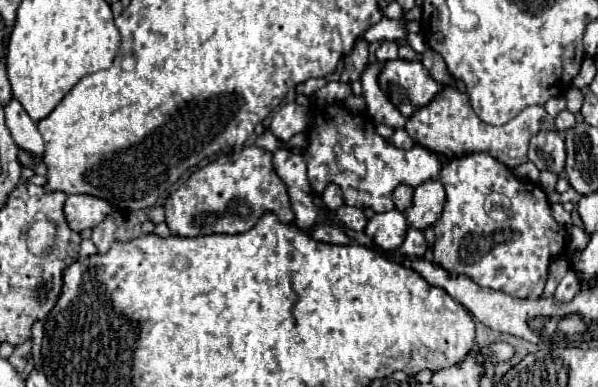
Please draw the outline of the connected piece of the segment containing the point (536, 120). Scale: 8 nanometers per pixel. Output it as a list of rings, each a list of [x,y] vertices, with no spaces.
[[[443,87],[435,95],[435,99],[425,107],[419,107],[407,119],[405,125],[405,131],[417,145],[437,155],[443,155],[447,159],[457,159],[463,155],[471,155],[475,151],[483,151],[489,153],[493,159],[505,163],[509,169],[527,163],[527,149],[533,135],[537,135],[539,131],[553,131],[553,129],[555,129],[555,121],[543,107],[525,107],[515,119],[511,119],[501,127],[487,125],[471,109],[469,95],[455,87]]]

